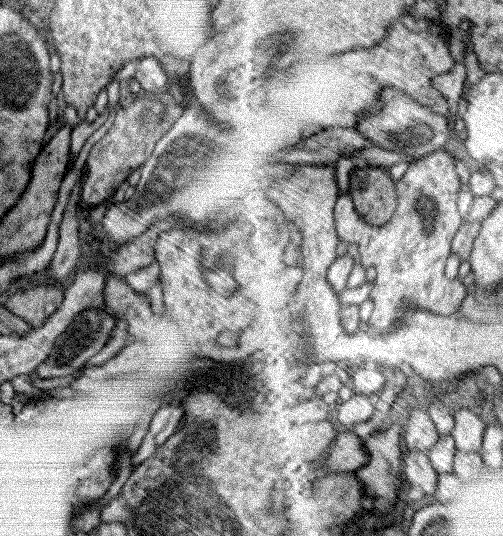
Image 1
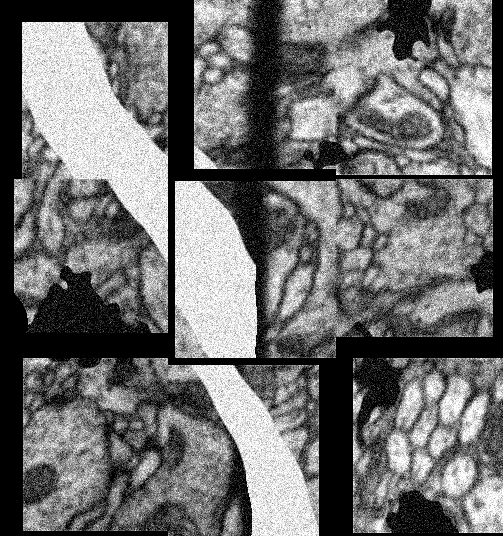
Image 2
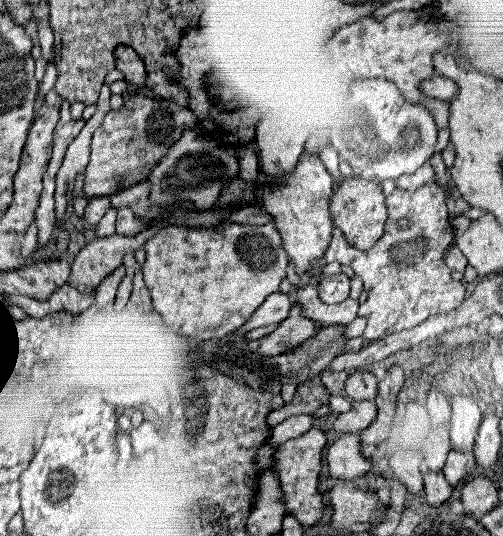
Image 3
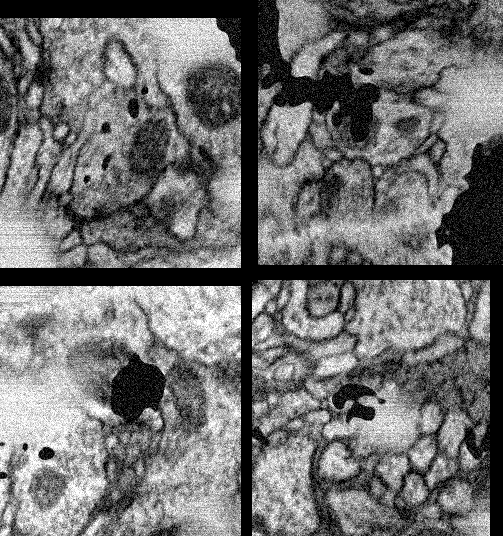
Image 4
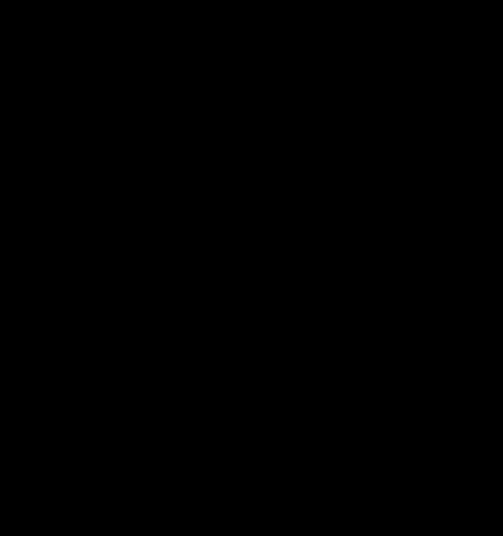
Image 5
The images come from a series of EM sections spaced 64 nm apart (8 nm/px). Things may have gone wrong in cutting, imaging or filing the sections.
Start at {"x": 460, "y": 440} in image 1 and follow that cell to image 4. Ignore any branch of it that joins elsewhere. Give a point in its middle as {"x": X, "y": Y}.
{"x": 457, "y": 427}

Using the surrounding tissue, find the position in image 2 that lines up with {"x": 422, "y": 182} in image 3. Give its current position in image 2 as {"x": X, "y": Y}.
{"x": 436, "y": 159}

